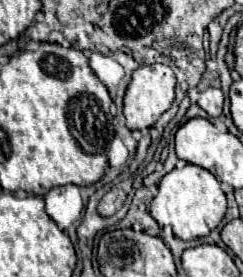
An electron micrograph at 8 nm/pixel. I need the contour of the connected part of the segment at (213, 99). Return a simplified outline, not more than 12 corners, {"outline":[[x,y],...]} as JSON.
{"outline":[[218,88],[200,92],[198,106],[210,118],[222,114],[224,94]]}

